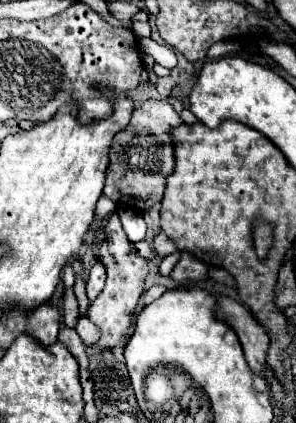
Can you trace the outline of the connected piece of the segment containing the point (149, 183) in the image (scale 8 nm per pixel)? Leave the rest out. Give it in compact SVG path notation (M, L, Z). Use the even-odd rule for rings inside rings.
M149 98L135 108L131 122L127 128L117 132L109 148L109 168L103 194L119 206L129 206L129 202L135 200L143 210L151 210L155 202L161 202L165 180L175 168L171 130L177 128L179 122L179 114L167 100Z

